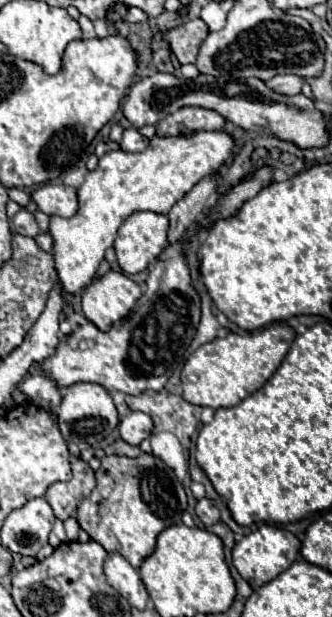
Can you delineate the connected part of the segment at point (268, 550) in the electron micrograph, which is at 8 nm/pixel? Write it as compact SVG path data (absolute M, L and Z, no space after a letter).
M263 524L259 530L247 534L241 542L235 544L233 566L243 576L243 580L247 580L251 588L257 590L269 580L275 580L281 572L285 572L285 568L289 568L299 558L299 550L301 550L301 542L289 530L283 530L273 524Z

